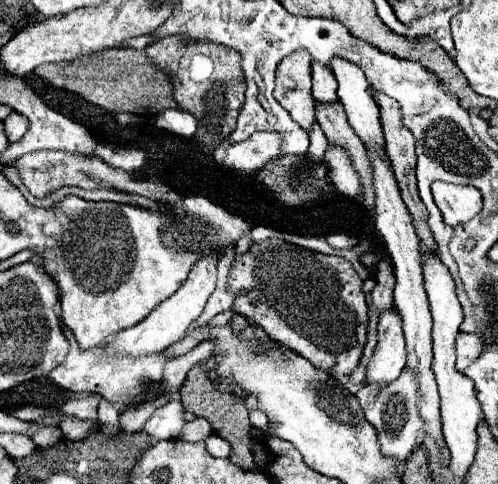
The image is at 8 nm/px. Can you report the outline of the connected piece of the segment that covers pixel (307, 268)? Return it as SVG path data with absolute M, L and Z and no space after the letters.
M264 239L254 243L246 253L238 253L234 257L226 289L234 293L234 313L250 317L254 323L262 325L272 339L300 353L314 367L326 369L338 381L348 383L348 375L354 367L358 367L362 355L368 317L366 295L362 293L362 279L356 275L346 259L312 253L282 239Z

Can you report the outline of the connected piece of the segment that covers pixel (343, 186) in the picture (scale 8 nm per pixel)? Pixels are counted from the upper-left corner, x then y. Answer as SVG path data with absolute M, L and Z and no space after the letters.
M330 145L326 149L326 163L330 167L330 179L336 187L336 191L342 195L348 195L348 197L358 197L360 195L360 179L348 159L348 153L340 147Z

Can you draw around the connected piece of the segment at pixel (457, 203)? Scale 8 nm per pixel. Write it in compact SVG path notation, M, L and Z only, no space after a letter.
M432 183L434 201L442 213L446 225L456 227L470 221L482 209L482 195L476 187L470 185L452 185L452 183Z

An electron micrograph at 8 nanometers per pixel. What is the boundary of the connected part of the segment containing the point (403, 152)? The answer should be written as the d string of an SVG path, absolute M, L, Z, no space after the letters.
M374 95L378 107L380 107L380 121L382 121L382 127L384 127L384 137L386 137L386 149L388 149L388 157L392 161L392 167L394 167L394 175L396 175L396 181L398 181L398 187L402 191L402 199L406 203L406 207L410 209L412 217L414 217L414 225L416 225L416 233L420 237L420 243L428 249L428 251L436 251L436 241L432 239L432 233L428 229L428 211L418 195L418 185L416 185L416 151L414 151L414 135L404 129L402 125L402 117L400 117L400 111L398 111L398 103L386 95Z

